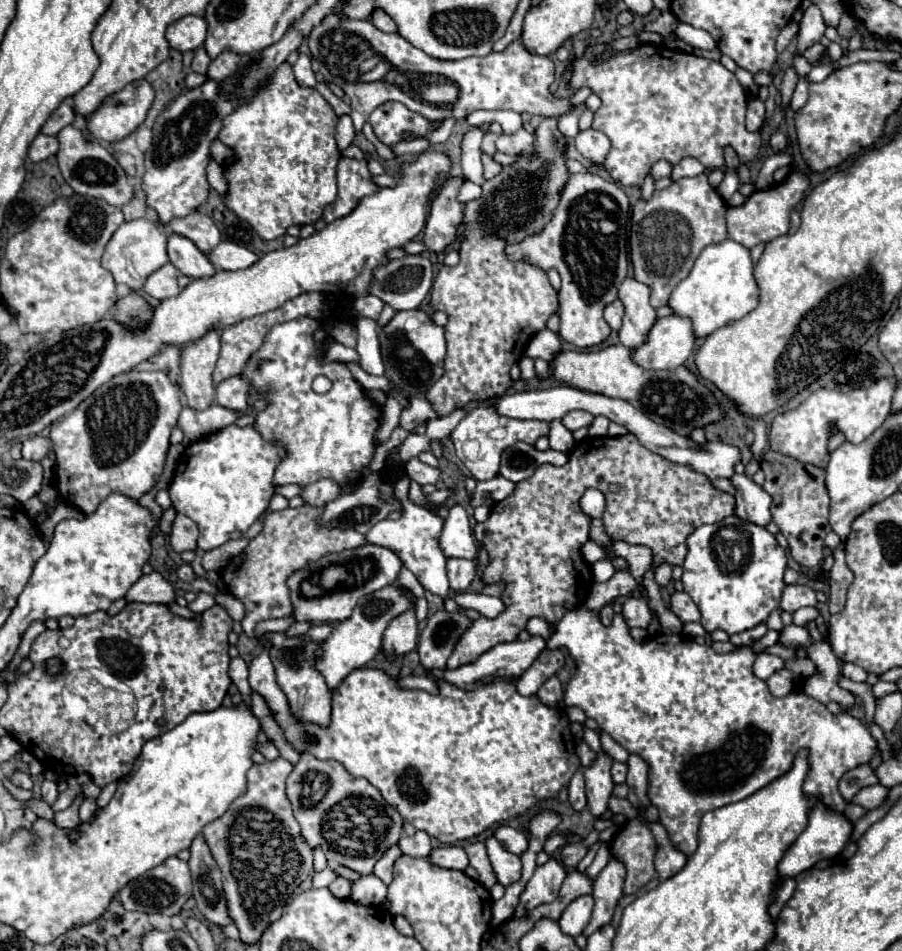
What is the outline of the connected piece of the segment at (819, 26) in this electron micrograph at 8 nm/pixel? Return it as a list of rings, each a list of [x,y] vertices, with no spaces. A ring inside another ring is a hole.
[[[809,5],[799,21],[799,35],[797,35],[797,53],[803,53],[807,47],[817,43],[825,33],[825,21],[817,5]]]

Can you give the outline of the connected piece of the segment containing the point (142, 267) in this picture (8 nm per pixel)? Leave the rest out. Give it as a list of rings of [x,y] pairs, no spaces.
[[[133,219],[133,221],[125,221],[115,231],[111,241],[107,243],[107,249],[103,253],[101,263],[105,269],[109,269],[113,273],[117,283],[125,283],[133,291],[139,291],[139,289],[143,289],[143,283],[147,281],[147,277],[151,273],[155,273],[157,269],[161,269],[167,261],[169,261],[169,257],[167,257],[167,233],[163,229],[159,229],[149,219]]]

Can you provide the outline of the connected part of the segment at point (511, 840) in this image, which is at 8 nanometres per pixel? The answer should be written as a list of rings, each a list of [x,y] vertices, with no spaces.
[[[505,825],[497,827],[495,837],[509,853],[515,853],[515,855],[523,855],[525,849],[529,847],[529,841],[527,841],[525,833],[521,833],[517,829],[511,829],[511,827],[505,827]]]

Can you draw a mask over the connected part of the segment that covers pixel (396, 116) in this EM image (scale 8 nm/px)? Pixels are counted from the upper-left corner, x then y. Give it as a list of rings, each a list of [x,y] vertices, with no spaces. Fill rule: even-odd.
[[[389,101],[389,103],[383,103],[381,107],[377,107],[371,113],[369,123],[373,125],[377,139],[389,147],[403,139],[403,131],[413,131],[415,135],[423,137],[429,131],[439,127],[439,123],[427,121],[419,113],[413,113],[405,105],[395,103],[395,101]]]

